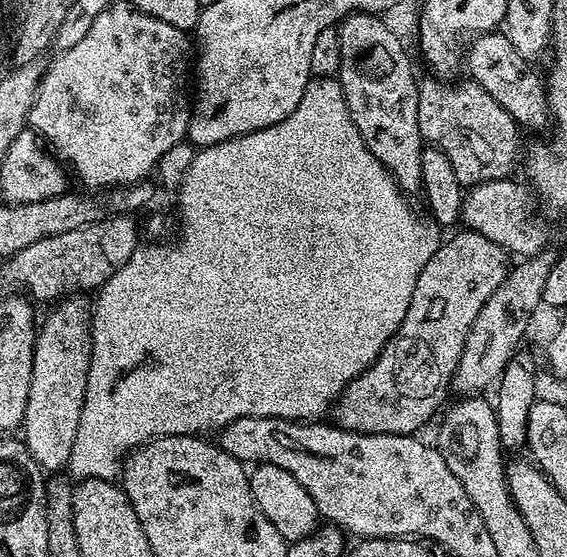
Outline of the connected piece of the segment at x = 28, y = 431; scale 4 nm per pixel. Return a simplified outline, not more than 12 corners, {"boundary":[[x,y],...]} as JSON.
{"boundary":[[59,299],[34,337],[21,438],[43,472],[72,457],[91,308]]}

